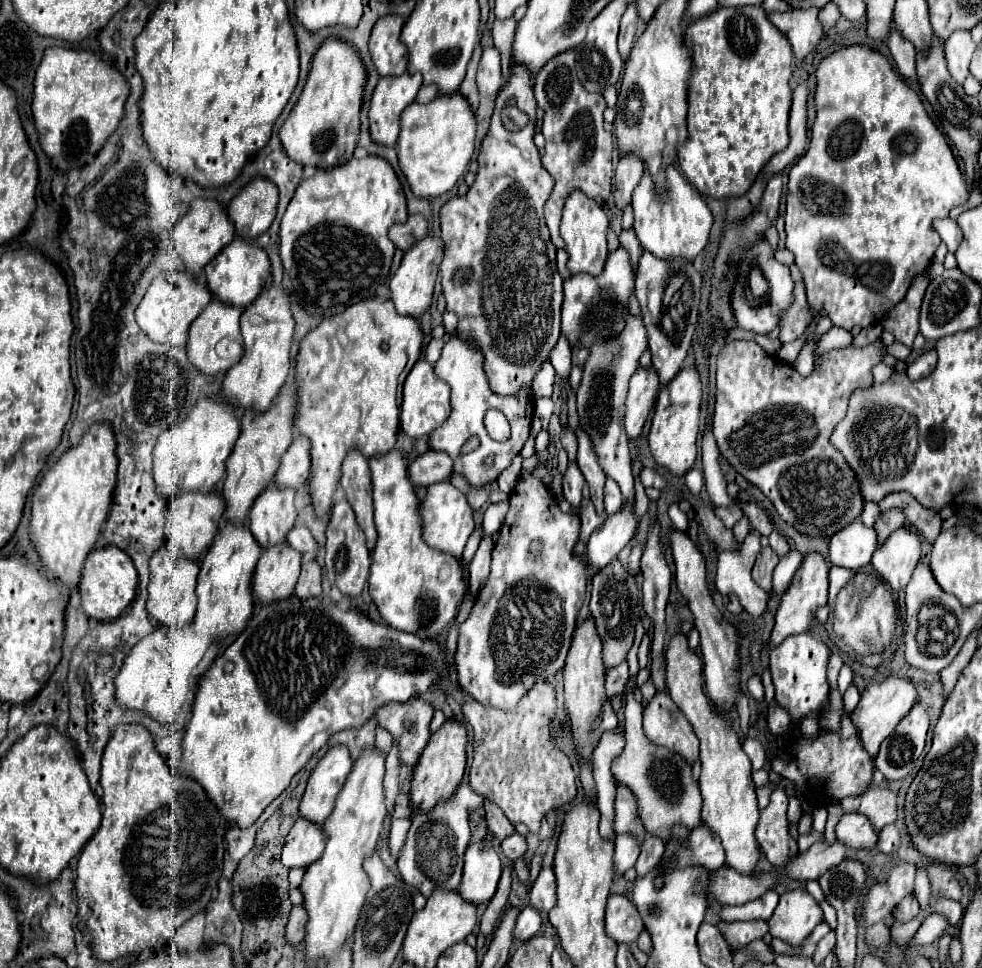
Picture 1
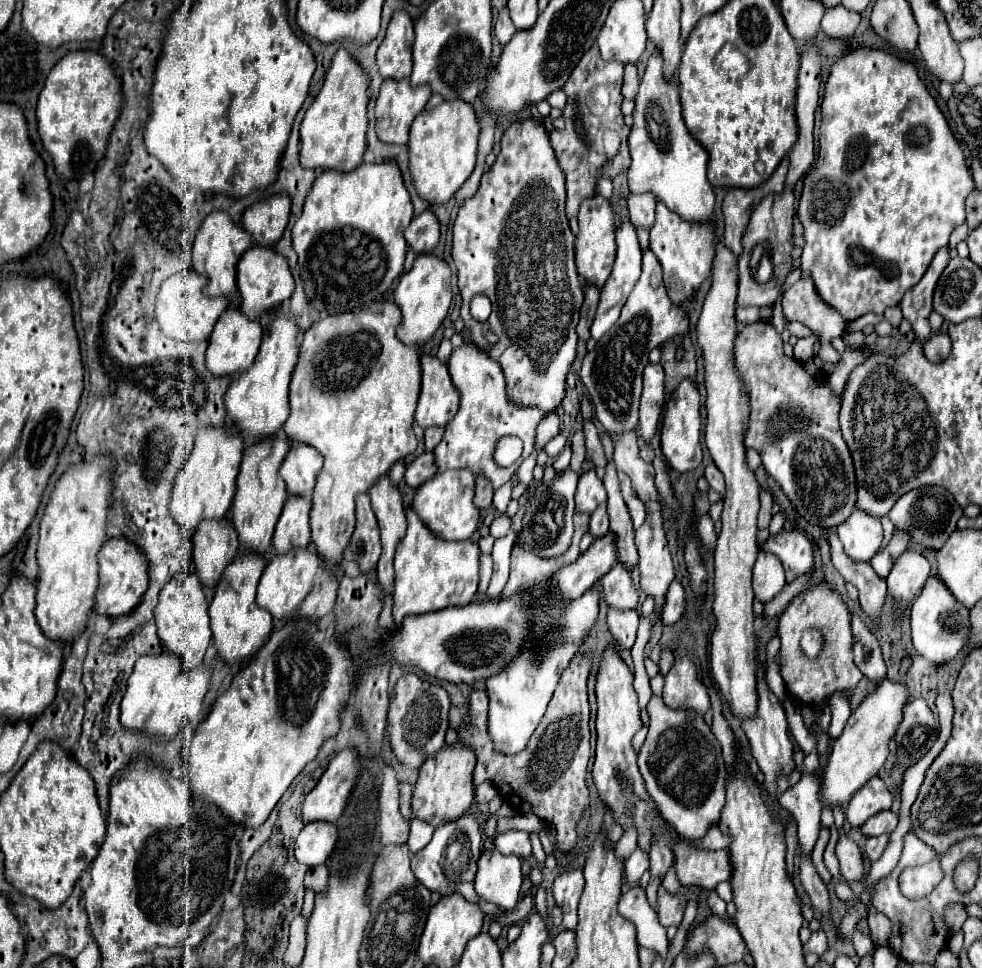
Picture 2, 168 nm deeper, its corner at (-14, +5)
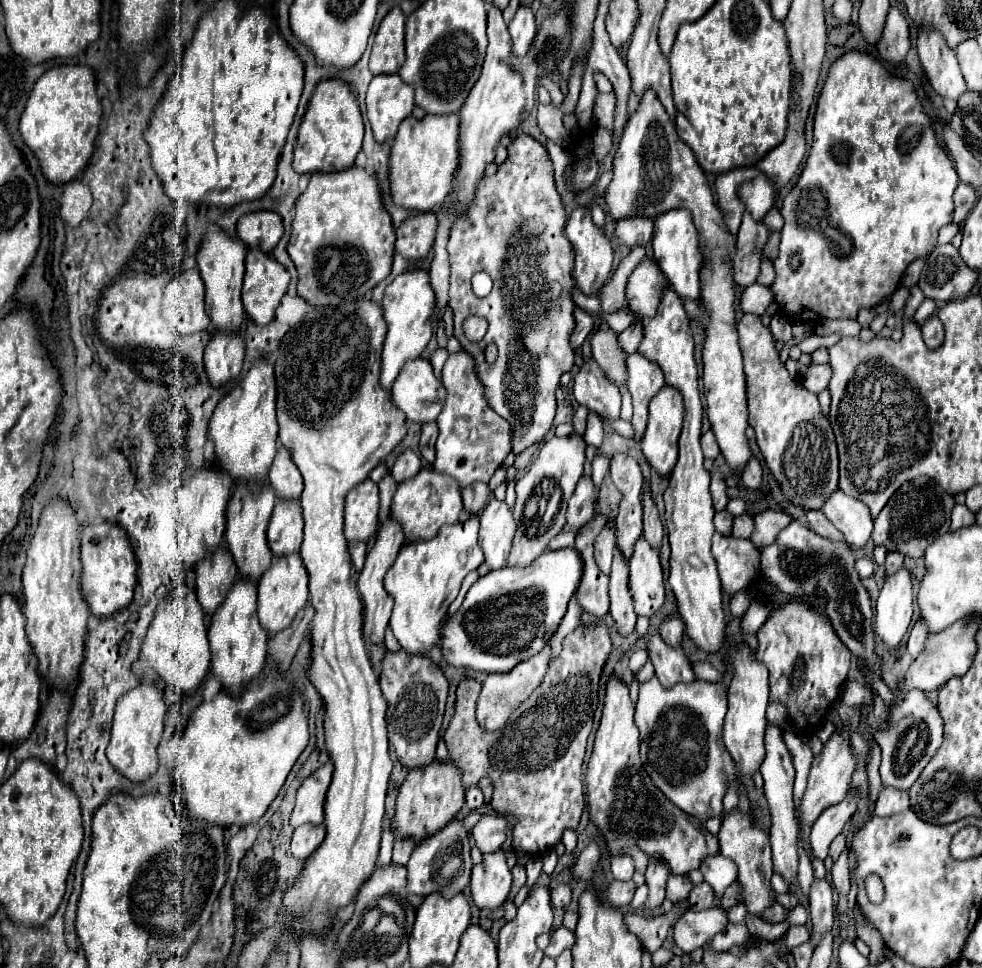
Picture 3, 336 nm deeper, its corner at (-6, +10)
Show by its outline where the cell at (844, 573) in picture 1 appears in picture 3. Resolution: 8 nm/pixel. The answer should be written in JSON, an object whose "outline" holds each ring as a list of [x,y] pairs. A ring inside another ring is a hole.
{"outline":[[[809,510],[807,512],[807,520],[809,520],[809,528],[813,532],[817,532],[819,536],[827,536],[833,542],[845,542],[843,534],[837,532],[837,528],[823,516],[821,510]]]}

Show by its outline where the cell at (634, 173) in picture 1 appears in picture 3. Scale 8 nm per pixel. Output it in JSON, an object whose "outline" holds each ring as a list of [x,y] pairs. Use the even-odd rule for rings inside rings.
{"outline":[[[631,216],[631,218],[623,218],[617,222],[617,236],[621,240],[621,244],[625,246],[647,246],[647,242],[653,236],[653,218],[649,216]]]}

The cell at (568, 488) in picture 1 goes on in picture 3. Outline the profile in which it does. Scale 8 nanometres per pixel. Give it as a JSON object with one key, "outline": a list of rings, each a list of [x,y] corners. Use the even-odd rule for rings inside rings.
{"outline":[[[581,476],[575,488],[575,494],[567,504],[565,530],[577,532],[581,526],[585,526],[593,518],[597,510],[597,496],[599,496],[599,488],[593,484],[593,480],[589,476]]]}

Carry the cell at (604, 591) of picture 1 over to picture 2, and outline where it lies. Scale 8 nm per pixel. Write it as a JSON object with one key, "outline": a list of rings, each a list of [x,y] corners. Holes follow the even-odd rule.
{"outline":[[[613,565],[607,575],[601,577],[603,597],[609,607],[617,609],[635,609],[637,607],[637,589],[633,587],[631,573],[621,565]]]}

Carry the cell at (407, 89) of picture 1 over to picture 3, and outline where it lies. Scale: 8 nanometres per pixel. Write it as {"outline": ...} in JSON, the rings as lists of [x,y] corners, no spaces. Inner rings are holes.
{"outline":[[[381,74],[371,80],[365,104],[377,142],[395,138],[401,120],[411,116],[415,108],[413,96],[413,86],[405,84],[399,74]]]}

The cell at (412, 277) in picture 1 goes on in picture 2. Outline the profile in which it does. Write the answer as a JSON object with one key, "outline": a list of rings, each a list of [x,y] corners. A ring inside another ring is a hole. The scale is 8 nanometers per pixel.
{"outline":[[[419,255],[413,263],[413,269],[405,273],[395,287],[395,303],[401,309],[403,321],[397,329],[397,337],[403,339],[403,343],[413,345],[415,349],[421,349],[439,329],[443,319],[449,313],[451,305],[451,269],[445,261],[437,259],[435,255]]]}

